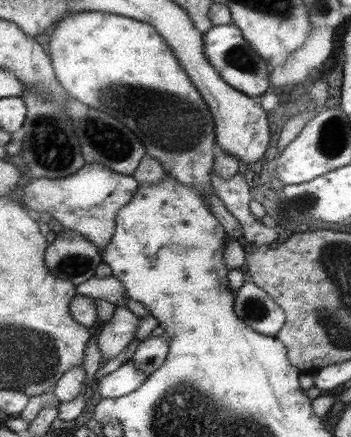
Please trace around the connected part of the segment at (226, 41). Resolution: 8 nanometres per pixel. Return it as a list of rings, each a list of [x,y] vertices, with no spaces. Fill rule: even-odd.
[[[234,24],[213,26],[204,35],[202,44],[205,57],[217,70],[217,73],[219,73],[225,83],[249,98],[261,97],[271,90],[270,83],[268,82],[271,67],[245,41],[243,33]]]

